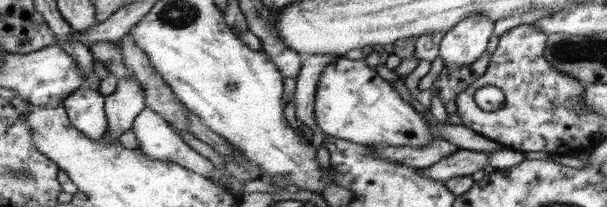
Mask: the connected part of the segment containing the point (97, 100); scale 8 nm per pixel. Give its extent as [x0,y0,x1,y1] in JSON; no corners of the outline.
[62,87,108,139]

